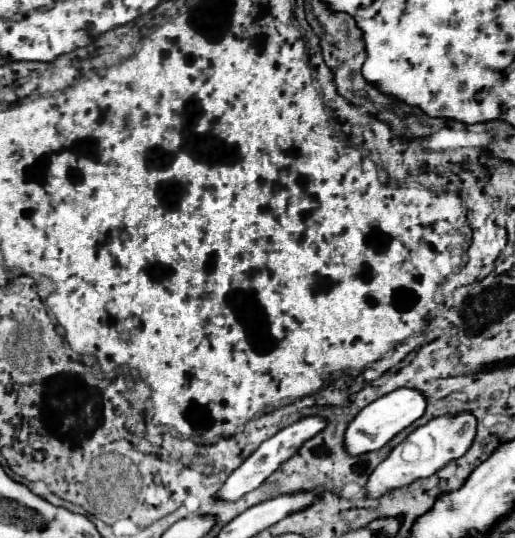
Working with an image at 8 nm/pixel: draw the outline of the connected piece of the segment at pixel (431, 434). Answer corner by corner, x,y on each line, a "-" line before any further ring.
460,413
456,417
444,415
444,417
436,417
430,423
418,427
416,431
412,431
398,447
394,447
394,451
388,455
388,459
384,459
368,477
364,491
368,497
382,497
382,493
388,493
390,489
396,487
404,487
410,485
416,479
422,477
430,477
434,475
438,469
442,469
448,461
462,457
476,435
476,417
472,413

